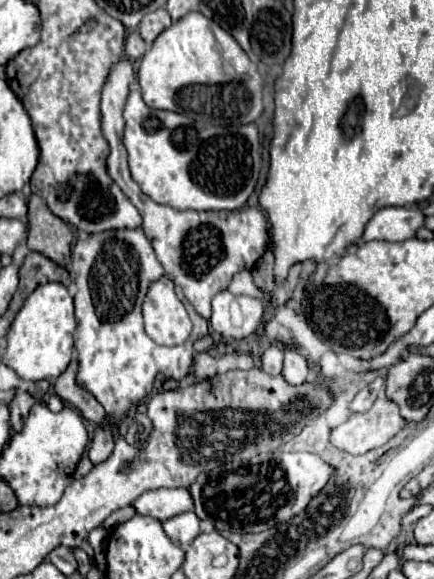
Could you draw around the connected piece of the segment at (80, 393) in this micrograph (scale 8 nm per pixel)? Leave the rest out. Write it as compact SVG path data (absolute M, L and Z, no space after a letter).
M73 357L73 361L69 363L67 371L61 373L53 385L55 389L55 395L61 397L63 401L75 405L83 417L95 425L101 425L101 421L105 421L105 409L103 405L83 387L77 383L77 367L79 367L79 361L77 357Z

